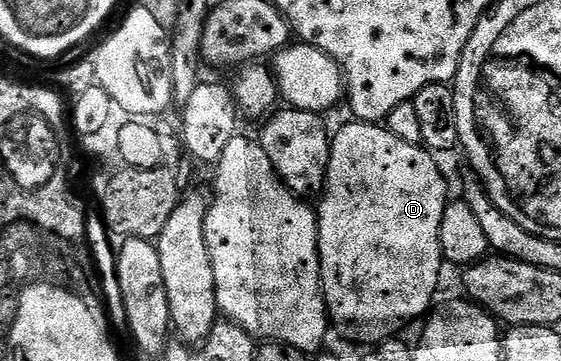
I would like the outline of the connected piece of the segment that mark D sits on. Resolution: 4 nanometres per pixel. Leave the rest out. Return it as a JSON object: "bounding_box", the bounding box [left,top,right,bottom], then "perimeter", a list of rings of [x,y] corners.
{"bounding_box":[318,122,450,345],"perimeter":[[[351,122],[331,136],[328,180],[318,206],[320,280],[331,326],[356,343],[379,345],[400,333],[407,323],[423,320],[433,310],[432,298],[440,287],[440,267],[445,266],[440,248],[442,213],[450,196],[432,151],[420,143],[394,137],[380,123]]]}

